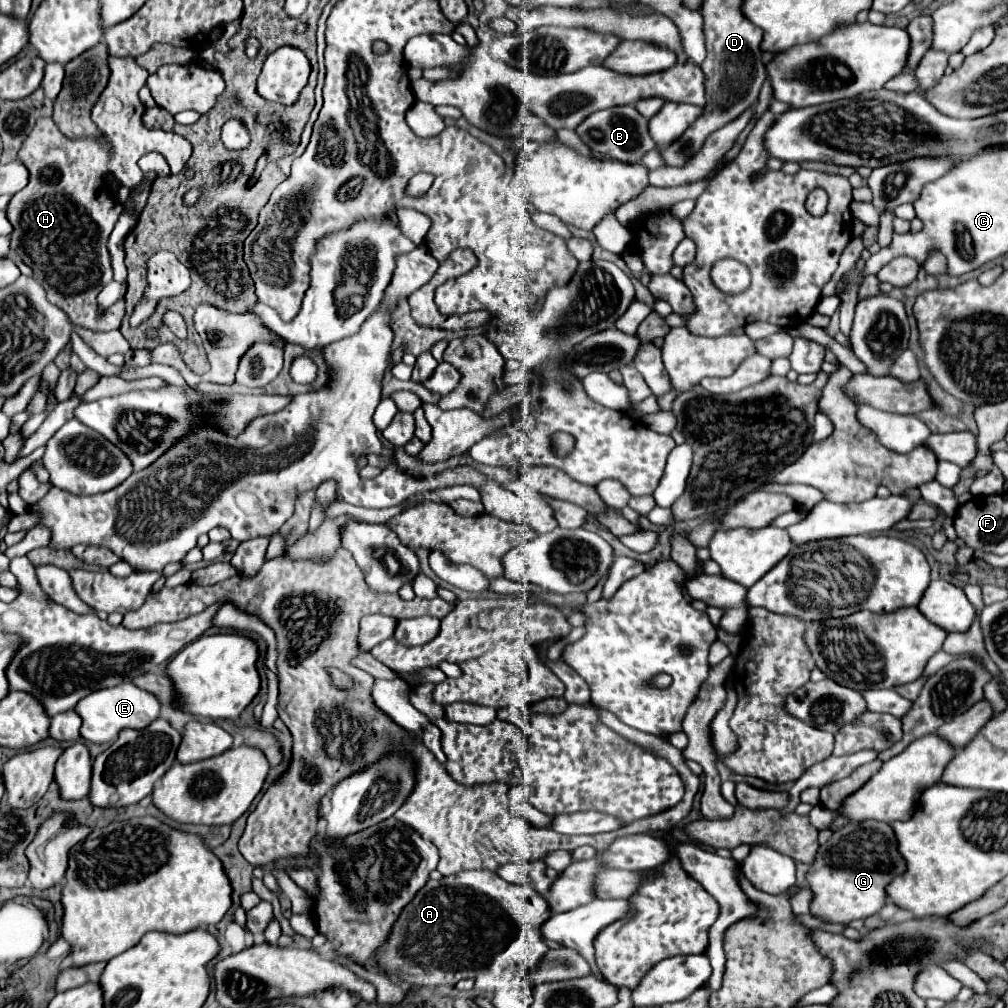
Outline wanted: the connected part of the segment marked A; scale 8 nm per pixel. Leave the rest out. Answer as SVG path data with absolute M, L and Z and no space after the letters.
M487 869L461 871L439 881L429 879L399 915L391 937L379 955L379 961L391 979L419 987L455 985L461 979L471 979L481 967L491 965L495 957L499 957L499 967L535 969L535 961L539 961L539 957L543 957L543 953L549 949L541 935L541 925L549 917L551 907L543 895L535 893L533 889L507 883L497 873Z

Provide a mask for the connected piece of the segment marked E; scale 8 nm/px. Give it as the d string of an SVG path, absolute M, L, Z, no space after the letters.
M123 683L117 687L107 687L99 689L87 697L83 697L75 711L81 715L83 725L81 725L81 737L91 741L91 743L109 743L119 737L123 729L143 729L151 721L155 721L161 713L159 699L153 693L147 693L139 689L135 683Z

